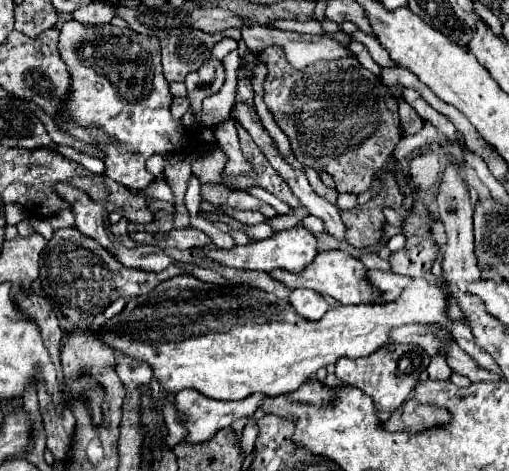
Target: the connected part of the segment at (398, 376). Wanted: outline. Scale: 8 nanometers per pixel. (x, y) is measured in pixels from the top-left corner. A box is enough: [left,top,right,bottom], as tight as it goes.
[336,343,430,413]

